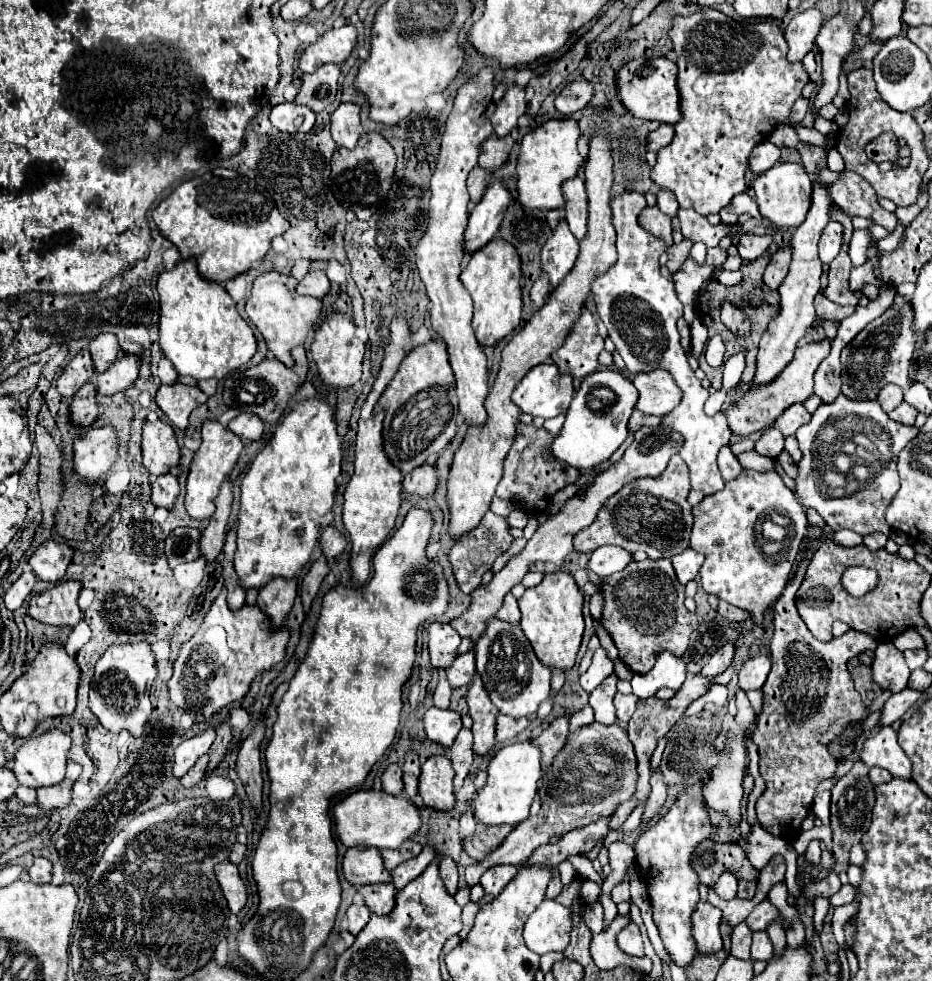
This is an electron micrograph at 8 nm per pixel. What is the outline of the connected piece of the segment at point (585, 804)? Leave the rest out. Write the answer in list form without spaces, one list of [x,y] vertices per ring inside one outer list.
[[[593,722],[573,734],[567,736],[567,744],[555,756],[549,772],[541,780],[539,796],[541,796],[541,812],[537,816],[529,816],[527,820],[517,824],[515,830],[505,838],[505,842],[479,864],[467,866],[465,880],[469,886],[475,886],[481,874],[495,864],[515,864],[521,866],[535,848],[549,842],[551,834],[567,834],[573,828],[587,826],[601,816],[609,816],[617,810],[617,806],[629,800],[635,794],[637,786],[637,760],[633,746],[627,738],[623,726],[603,726]]]

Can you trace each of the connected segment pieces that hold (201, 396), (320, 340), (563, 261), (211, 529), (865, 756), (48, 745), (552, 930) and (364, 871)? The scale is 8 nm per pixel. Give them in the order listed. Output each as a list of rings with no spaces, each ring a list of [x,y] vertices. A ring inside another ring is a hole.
[[[177,382],[173,386],[161,386],[157,390],[155,402],[179,430],[187,430],[189,414],[197,406],[205,404],[207,398],[209,396],[205,392],[201,392],[197,386]]]
[[[329,314],[327,320],[315,330],[315,342],[311,346],[313,360],[319,368],[321,380],[331,388],[349,388],[361,378],[361,360],[365,344],[355,338],[355,324],[347,314]]]
[[[561,220],[553,236],[545,242],[541,250],[541,270],[543,274],[549,276],[551,290],[569,274],[569,270],[577,260],[577,254],[579,254],[579,242],[571,234],[567,222]]]
[[[225,480],[223,486],[221,486],[219,496],[215,500],[217,510],[215,510],[215,514],[209,520],[209,526],[201,532],[201,554],[209,562],[213,562],[221,554],[221,550],[225,546],[225,534],[227,534],[227,520],[229,520],[229,512],[231,512],[231,500],[233,500],[231,482]]]
[[[885,726],[871,734],[863,742],[861,760],[865,764],[877,764],[891,772],[893,778],[911,778],[911,760],[903,754],[903,748],[897,744],[897,732],[891,726]]]
[[[49,730],[25,740],[15,754],[15,776],[21,786],[55,786],[65,778],[65,762],[71,738],[61,730]]]
[[[545,900],[525,922],[525,944],[535,954],[563,952],[569,944],[571,912],[555,900]]]
[[[369,846],[349,848],[343,858],[343,876],[353,886],[367,884],[387,884],[391,882],[391,872],[383,866],[381,850]]]

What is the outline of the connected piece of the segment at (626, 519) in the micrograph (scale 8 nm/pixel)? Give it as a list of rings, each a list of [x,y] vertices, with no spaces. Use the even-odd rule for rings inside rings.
[[[673,456],[661,476],[641,478],[623,486],[615,496],[611,496],[597,514],[597,520],[589,528],[575,534],[573,546],[579,552],[591,554],[599,546],[615,544],[623,546],[629,552],[643,550],[653,560],[673,558],[675,554],[681,554],[685,548],[689,548],[689,534],[693,522],[691,504],[687,502],[689,492],[691,482],[687,464],[679,456]]]

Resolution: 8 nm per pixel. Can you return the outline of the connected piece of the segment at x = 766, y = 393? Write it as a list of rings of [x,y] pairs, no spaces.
[[[823,338],[823,340],[817,340],[817,342],[801,344],[795,350],[793,362],[767,386],[757,386],[755,388],[751,384],[745,384],[743,396],[737,402],[729,404],[729,408],[725,410],[731,432],[737,434],[737,436],[743,436],[743,438],[747,438],[751,434],[757,434],[757,432],[763,432],[765,428],[773,426],[773,422],[777,420],[777,416],[783,410],[787,410],[793,404],[805,404],[805,400],[813,394],[813,374],[819,368],[819,364],[823,362],[823,358],[829,354],[831,342],[833,340]]]

